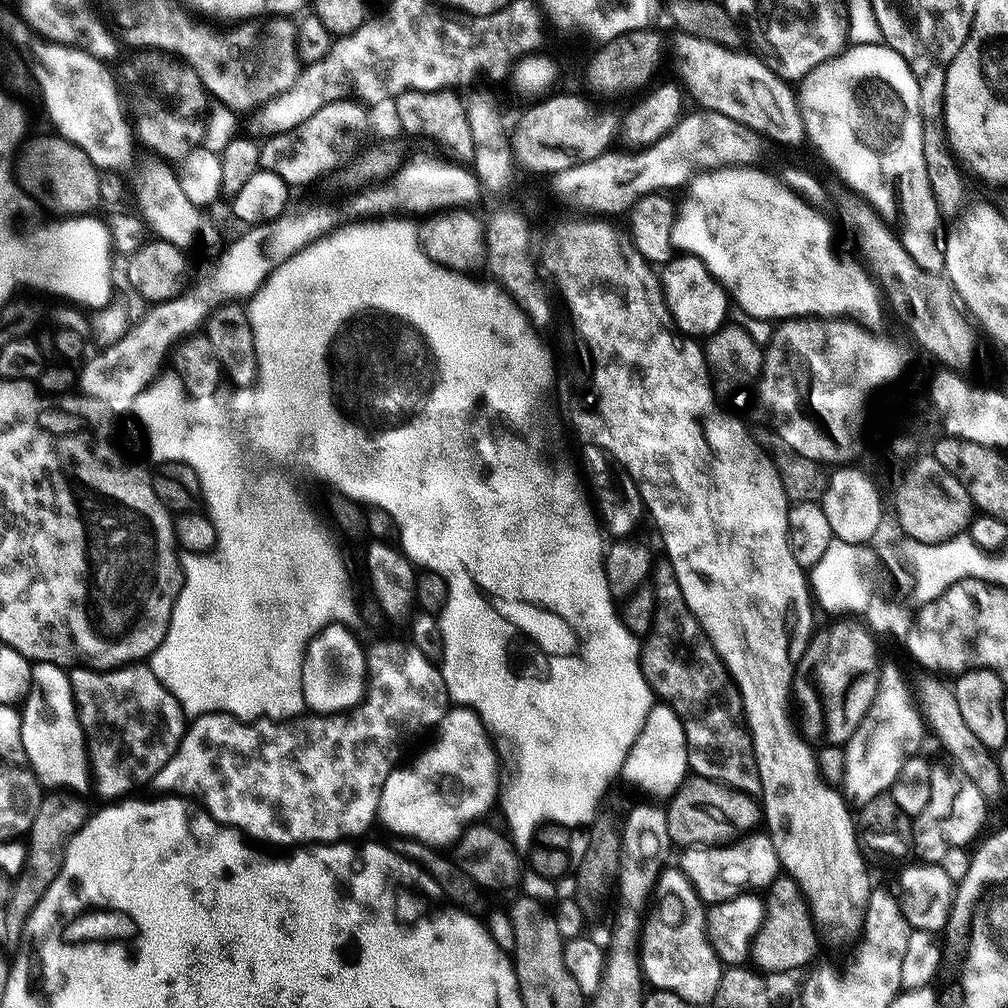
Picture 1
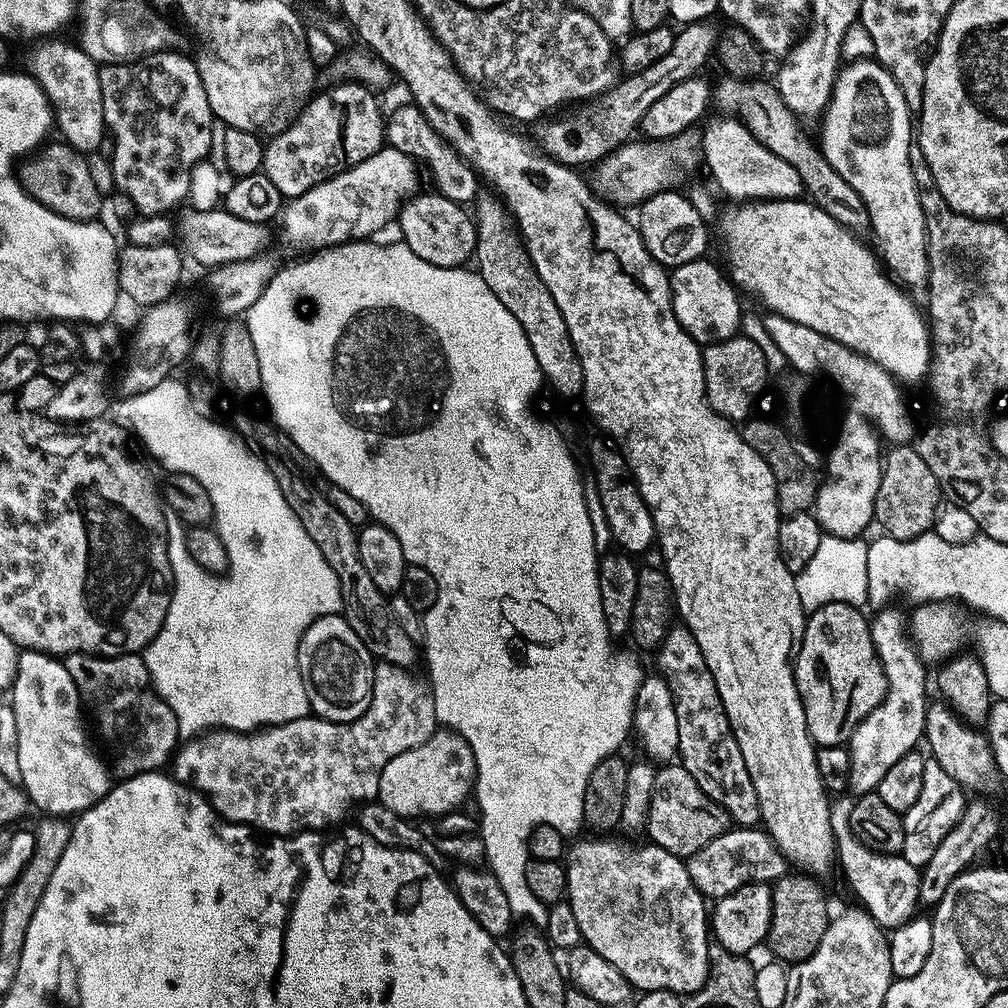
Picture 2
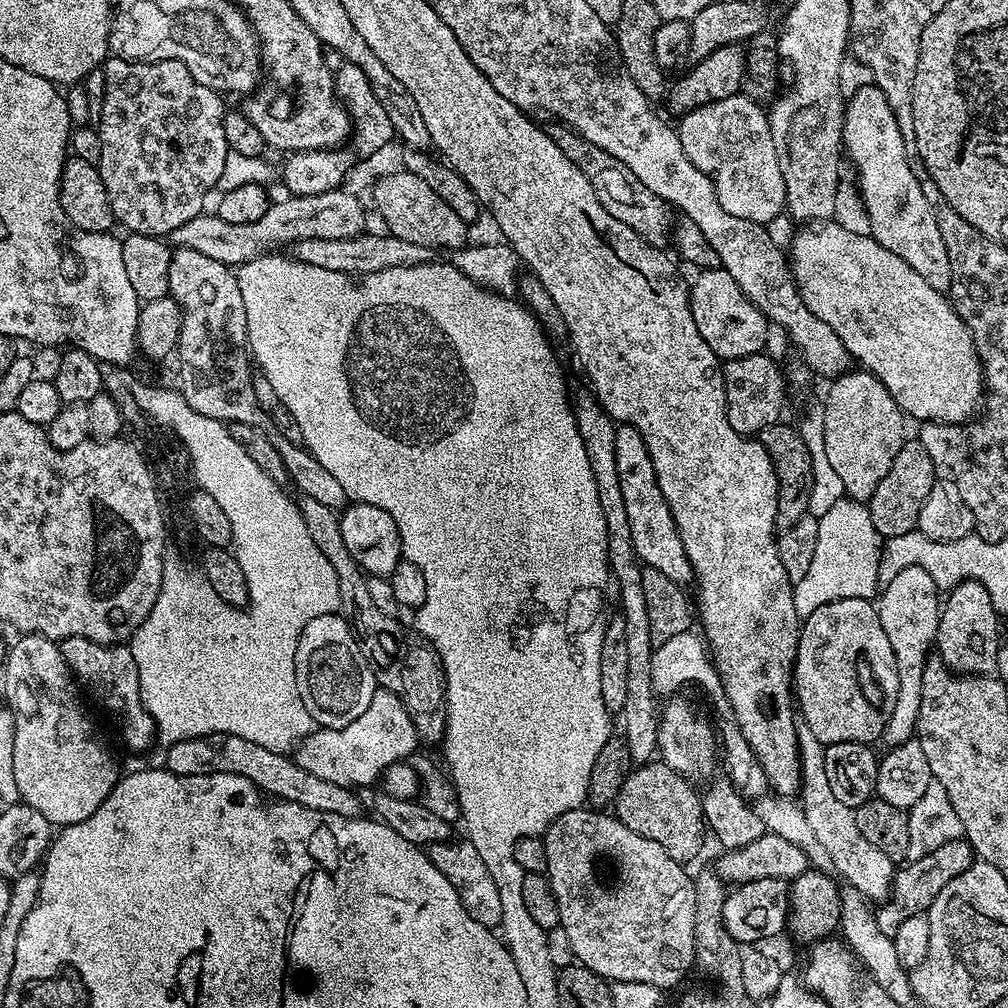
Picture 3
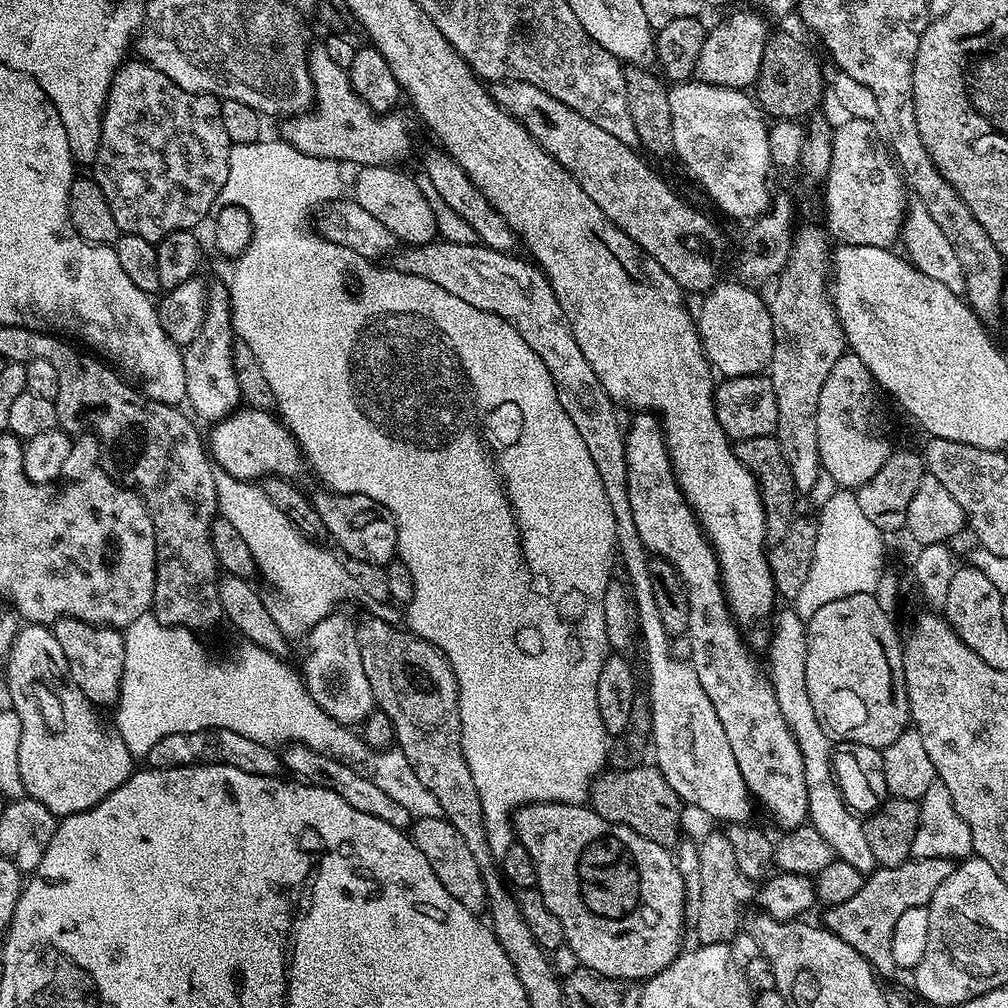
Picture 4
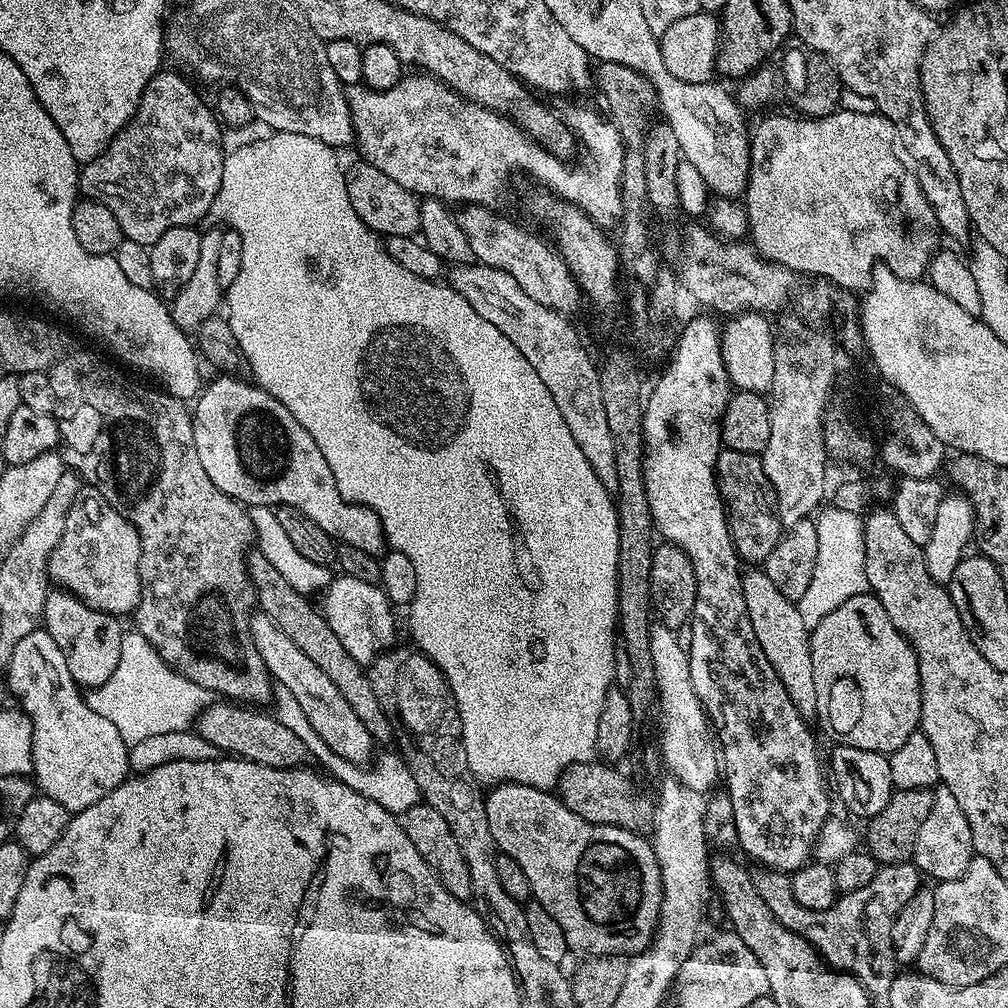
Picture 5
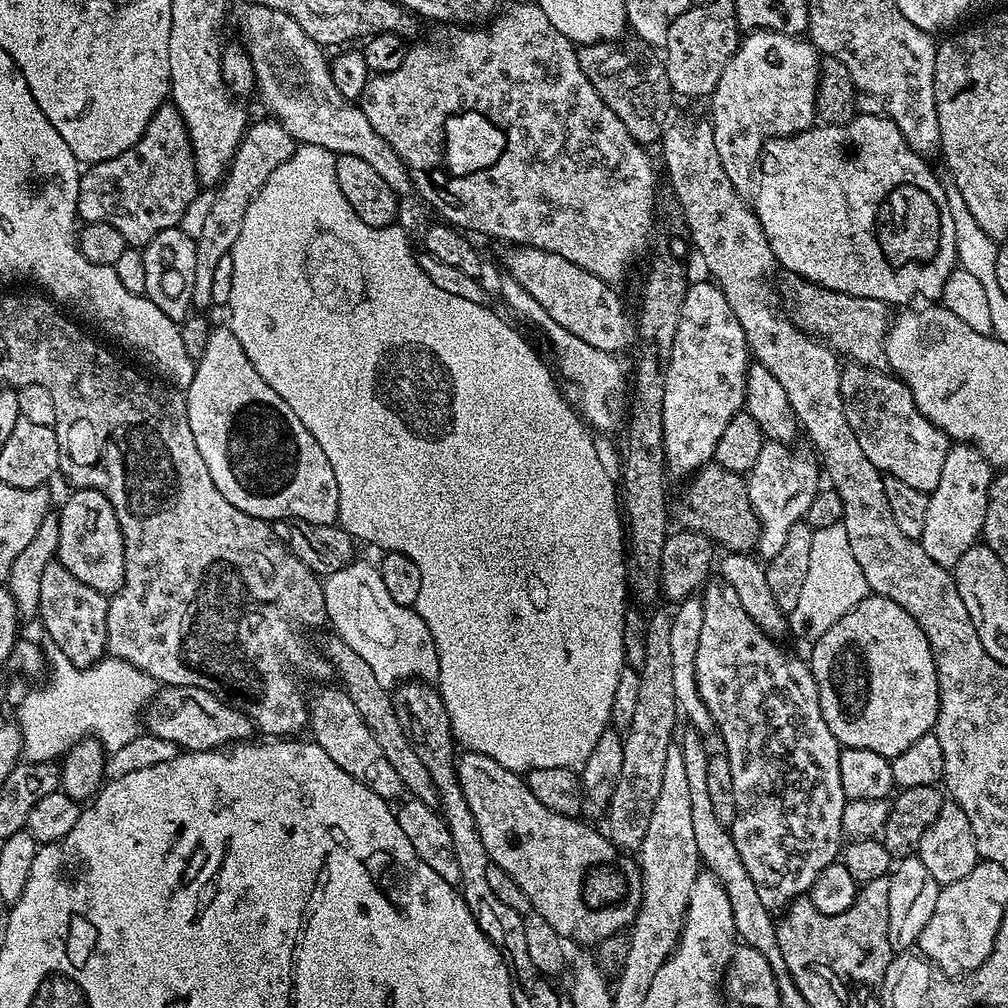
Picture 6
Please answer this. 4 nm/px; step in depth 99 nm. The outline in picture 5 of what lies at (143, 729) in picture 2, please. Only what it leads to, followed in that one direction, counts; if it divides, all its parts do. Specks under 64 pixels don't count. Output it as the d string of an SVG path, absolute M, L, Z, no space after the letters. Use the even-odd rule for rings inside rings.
M52 590L45 598L42 628L62 650L70 677L81 689L100 688L108 681L110 674L114 674L122 654L122 638L125 633L120 624L117 617L86 606L86 602L82 602L72 592Z

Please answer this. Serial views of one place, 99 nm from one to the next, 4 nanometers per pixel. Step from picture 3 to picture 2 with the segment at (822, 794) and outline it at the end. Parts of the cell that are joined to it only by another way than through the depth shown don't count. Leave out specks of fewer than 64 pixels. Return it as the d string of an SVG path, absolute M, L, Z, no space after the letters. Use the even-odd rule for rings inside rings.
M836 798L831 801L832 833L836 839L836 860L852 887L852 892L864 903L863 911L871 916L874 923L884 930L897 928L911 920L917 911L916 904L920 899L920 873L921 869L910 866L906 858L899 854L875 852L868 848L850 830L850 810L852 800Z

